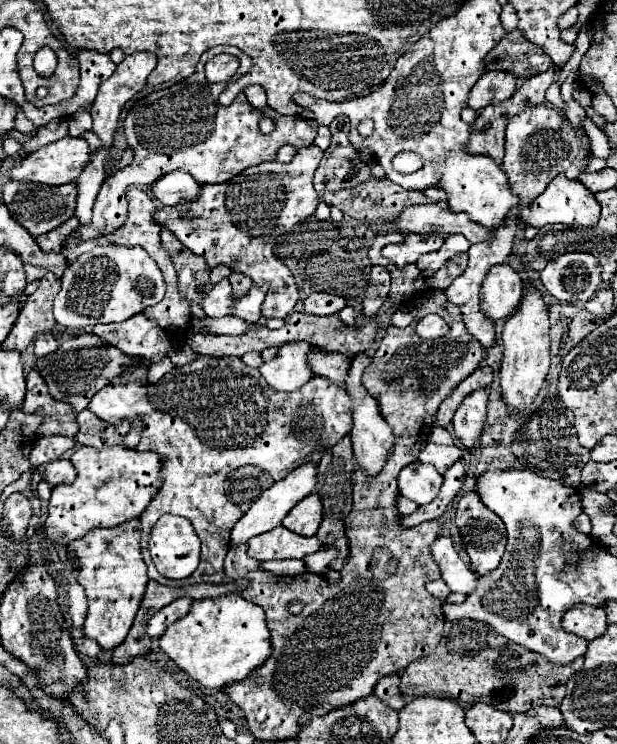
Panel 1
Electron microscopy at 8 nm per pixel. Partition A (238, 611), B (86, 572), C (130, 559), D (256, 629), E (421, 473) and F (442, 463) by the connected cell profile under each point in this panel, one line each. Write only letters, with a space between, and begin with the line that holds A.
A D
B C
E
F

